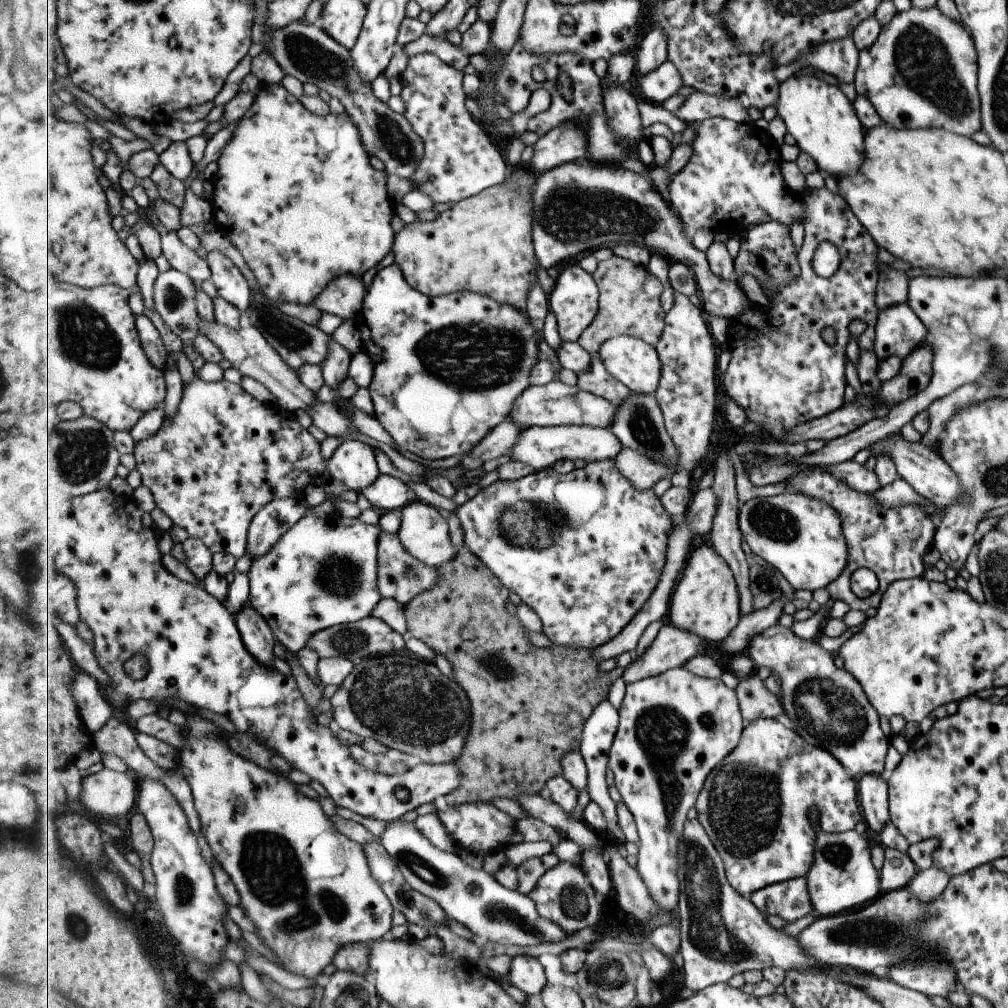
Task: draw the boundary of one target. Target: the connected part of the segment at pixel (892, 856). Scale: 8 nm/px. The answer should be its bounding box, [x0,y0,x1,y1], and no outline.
[878,847,916,893]

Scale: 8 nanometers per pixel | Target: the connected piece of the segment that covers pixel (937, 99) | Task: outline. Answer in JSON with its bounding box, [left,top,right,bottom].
[853,7,980,137]

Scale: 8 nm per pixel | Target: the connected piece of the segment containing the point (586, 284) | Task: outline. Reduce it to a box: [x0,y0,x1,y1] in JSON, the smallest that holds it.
[550,264,600,342]

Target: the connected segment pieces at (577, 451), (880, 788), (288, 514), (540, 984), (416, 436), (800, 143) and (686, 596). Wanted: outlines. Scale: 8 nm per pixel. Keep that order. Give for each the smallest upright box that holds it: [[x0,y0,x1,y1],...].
[[509,425,622,471],[858,773,889,833],[248,498,311,560],[508,956,548,995],[360,262,541,460],[776,75,864,174],[667,542,740,643]]

